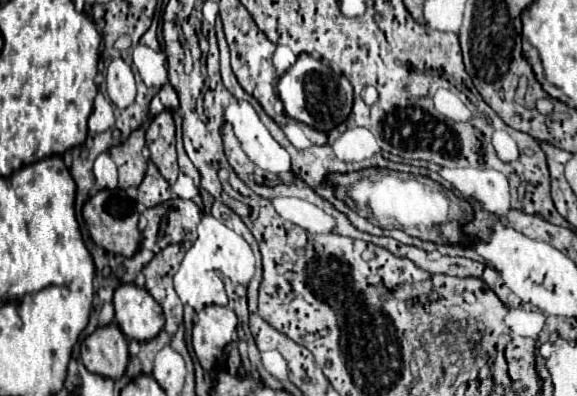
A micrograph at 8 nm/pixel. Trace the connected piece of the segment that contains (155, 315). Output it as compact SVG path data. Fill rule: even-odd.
M120 285L114 293L116 325L128 339L140 343L154 339L164 327L162 307L154 297L136 285Z

